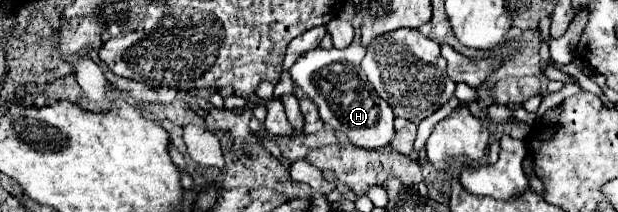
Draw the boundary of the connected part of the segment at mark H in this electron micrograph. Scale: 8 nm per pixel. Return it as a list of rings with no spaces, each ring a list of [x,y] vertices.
[[[353,19],[355,39],[347,49],[323,49],[315,47],[307,51],[291,69],[291,77],[295,85],[307,93],[307,97],[317,105],[319,115],[325,125],[335,131],[347,135],[353,145],[367,147],[367,149],[381,149],[393,139],[393,111],[385,99],[375,95],[371,83],[367,83],[367,75],[363,75],[361,61],[366,54],[366,49],[359,43],[359,27],[361,19]]]

